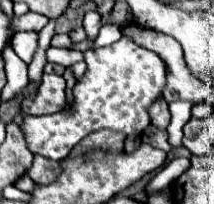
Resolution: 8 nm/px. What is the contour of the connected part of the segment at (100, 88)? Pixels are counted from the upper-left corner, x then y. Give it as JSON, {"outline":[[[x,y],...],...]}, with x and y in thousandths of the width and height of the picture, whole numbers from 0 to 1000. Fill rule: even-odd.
{"outline":[[[565,181],[547,211],[397,250],[407,348],[341,426],[341,515],[327,549],[266,564],[112,569],[93,618],[126,691],[126,730],[154,760],[192,760],[238,789],[304,779],[332,730],[416,652],[463,632],[528,632],[584,662],[668,652],[696,593],[696,515],[743,485],[771,417],[771,309],[743,270],[696,260],[631,221],[612,191]]]}

